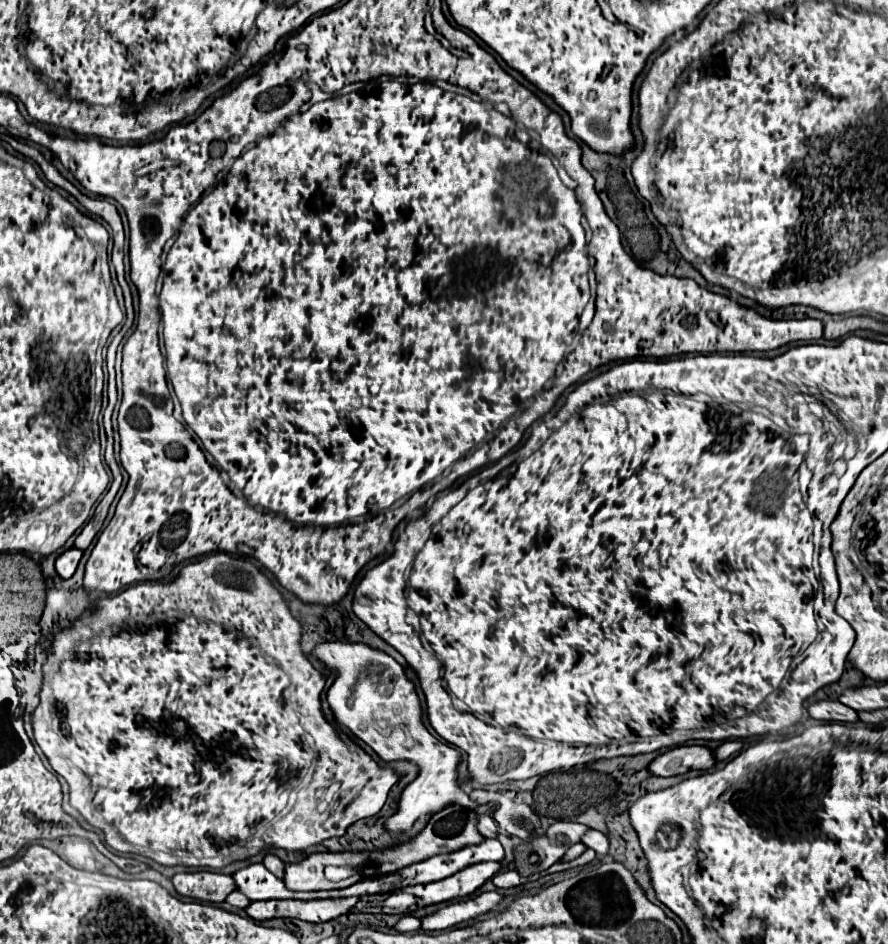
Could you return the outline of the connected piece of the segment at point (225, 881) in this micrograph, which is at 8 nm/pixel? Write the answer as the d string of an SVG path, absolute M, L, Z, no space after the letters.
M208 870L194 874L176 874L172 882L180 896L200 902L224 902L226 896L236 890L236 882L232 882L230 876Z

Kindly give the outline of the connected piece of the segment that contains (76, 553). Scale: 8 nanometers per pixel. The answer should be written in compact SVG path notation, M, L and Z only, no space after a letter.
M70 548L70 550L66 550L66 552L62 552L58 556L58 560L56 560L56 572L60 574L60 578L64 578L64 580L72 578L72 574L78 568L78 562L80 562L82 554L84 552L78 550L78 548Z

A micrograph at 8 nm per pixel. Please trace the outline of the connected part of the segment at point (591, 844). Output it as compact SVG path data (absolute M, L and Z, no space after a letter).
M588 830L580 842L582 842L586 848L592 848L592 850L594 850L596 854L600 854L600 856L608 854L608 838L606 838L602 832L598 832L598 830Z

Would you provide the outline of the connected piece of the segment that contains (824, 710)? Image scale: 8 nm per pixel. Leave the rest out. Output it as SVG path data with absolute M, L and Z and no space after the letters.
M820 700L808 708L810 716L822 722L858 722L858 714L838 700Z

